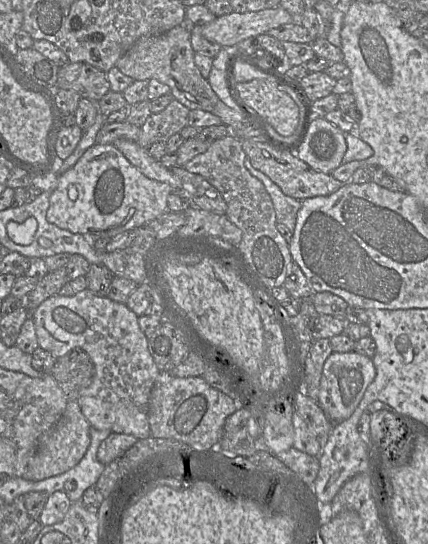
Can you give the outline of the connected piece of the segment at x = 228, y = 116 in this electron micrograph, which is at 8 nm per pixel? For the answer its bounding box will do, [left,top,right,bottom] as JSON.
[115,23,243,136]

